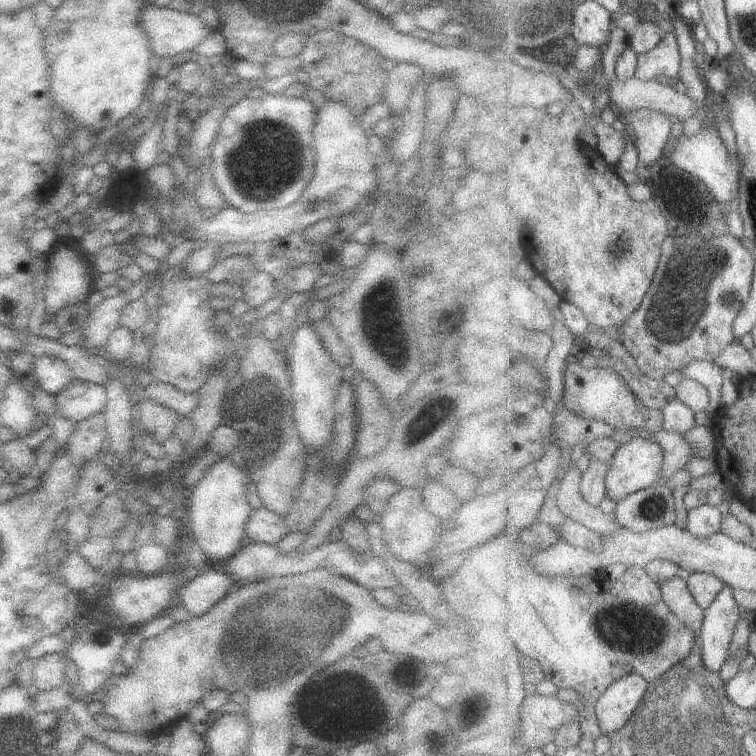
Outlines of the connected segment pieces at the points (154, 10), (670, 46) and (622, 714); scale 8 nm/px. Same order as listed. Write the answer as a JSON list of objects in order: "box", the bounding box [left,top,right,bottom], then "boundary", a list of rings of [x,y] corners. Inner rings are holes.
[{"box":[140,4,215,64],"boundary":[[[146,4],[140,16],[140,24],[144,34],[150,40],[150,48],[154,56],[164,64],[170,61],[176,54],[182,52],[196,51],[196,48],[202,40],[206,40],[210,34],[215,31],[204,23],[200,15],[192,14],[191,12],[180,12],[170,7],[160,7],[156,4]]]},{"box":[637,31,684,81],"boundary":[[[676,31],[665,34],[660,44],[639,55],[637,77],[652,81],[662,76],[675,78],[680,75],[684,51],[681,43],[681,36]]]},{"box":[596,674,651,734],"boundary":[[[628,674],[614,682],[596,706],[596,716],[603,734],[624,730],[650,691],[651,682],[640,674]]]}]

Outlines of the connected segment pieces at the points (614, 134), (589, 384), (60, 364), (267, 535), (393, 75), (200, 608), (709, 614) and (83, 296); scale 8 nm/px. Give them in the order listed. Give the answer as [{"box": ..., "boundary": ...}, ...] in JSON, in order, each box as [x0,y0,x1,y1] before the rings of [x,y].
[{"box":[594,120,633,166],"boundary":[[[599,120],[595,124],[594,132],[598,137],[599,143],[597,148],[602,153],[602,156],[613,165],[618,166],[624,152],[626,152],[626,143],[628,138],[633,138],[633,134],[624,134],[619,132],[616,128],[613,128],[612,124],[604,122],[604,120]]]},{"box":[561,362,664,435],"boundary":[[[570,362],[565,378],[564,398],[561,403],[564,414],[572,413],[576,416],[596,419],[598,422],[607,422],[617,430],[643,428],[654,435],[664,430],[664,412],[644,406],[638,394],[634,392],[634,388],[631,388],[630,382],[615,370],[608,370],[604,367],[590,369],[581,363]]]},{"box":[35,356,73,395],"boundary":[[[40,356],[35,360],[35,376],[38,384],[49,392],[56,395],[65,386],[68,386],[73,379],[73,372],[70,367],[58,356]]]},{"box":[246,507,288,545],"boundary":[[[264,507],[253,510],[246,524],[246,536],[256,543],[276,545],[288,533],[286,519]]]},{"box":[384,64,422,116],"boundary":[[[410,64],[408,68],[394,68],[390,72],[386,98],[384,102],[391,107],[391,114],[403,116],[408,112],[408,98],[414,92],[416,82],[422,76],[422,68],[416,64]]]},{"box":[180,567,232,617],"boundary":[[[219,567],[207,568],[194,577],[182,590],[180,602],[193,617],[210,612],[232,590],[232,580],[228,572]]]},{"box":[701,585,744,672],"boundary":[[[726,585],[714,604],[705,611],[701,628],[704,664],[710,672],[721,672],[730,658],[730,650],[744,609],[736,602],[734,587]]]},{"box":[44,235,98,319],"boundary":[[[60,235],[58,241],[52,246],[52,251],[46,256],[48,268],[46,268],[46,288],[44,288],[48,319],[55,317],[68,304],[74,306],[74,304],[86,301],[91,293],[98,289],[96,270],[86,256],[87,254],[78,246],[78,240],[71,237]]]}]

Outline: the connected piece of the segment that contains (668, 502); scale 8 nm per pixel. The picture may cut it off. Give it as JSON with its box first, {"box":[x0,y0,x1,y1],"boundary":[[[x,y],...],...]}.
{"box":[615,483,679,534],"boundary":[[[658,483],[617,503],[615,515],[623,528],[640,534],[675,525],[679,517],[674,492]]]}

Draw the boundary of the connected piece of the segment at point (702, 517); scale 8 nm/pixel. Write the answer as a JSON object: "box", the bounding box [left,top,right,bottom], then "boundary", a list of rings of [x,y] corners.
{"box":[687,504,726,538],"boundary":[[[706,504],[689,511],[687,529],[698,538],[708,538],[726,530],[724,513],[719,507]]]}

